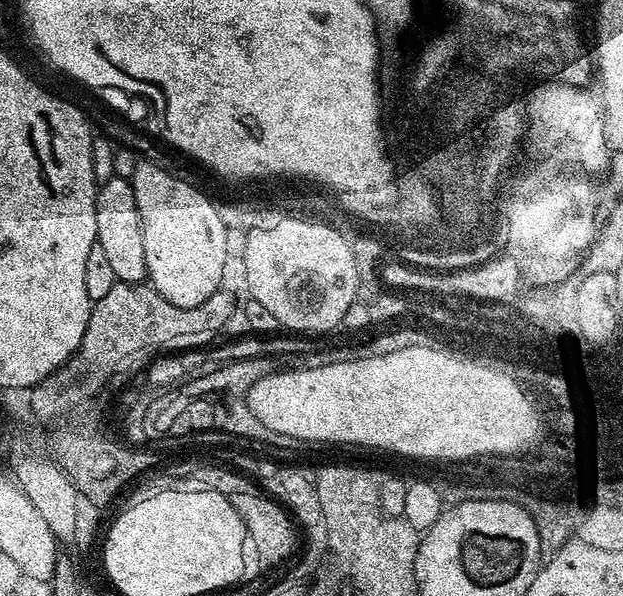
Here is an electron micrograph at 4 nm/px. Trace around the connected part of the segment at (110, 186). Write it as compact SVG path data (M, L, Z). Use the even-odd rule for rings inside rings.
M126 178L99 183L96 191L96 244L106 252L117 282L143 283L148 277L146 247L142 244L142 220L134 200L134 188Z

